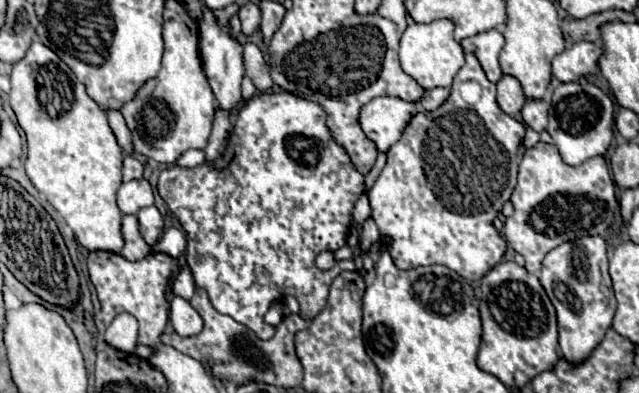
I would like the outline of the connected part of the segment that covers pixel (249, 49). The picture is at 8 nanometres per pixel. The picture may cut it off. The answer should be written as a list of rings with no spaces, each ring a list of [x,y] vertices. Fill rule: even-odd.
[[[244,44],[244,70],[246,70],[246,76],[258,88],[258,92],[266,92],[272,88],[268,64],[264,62],[262,52],[258,50],[256,44]]]

